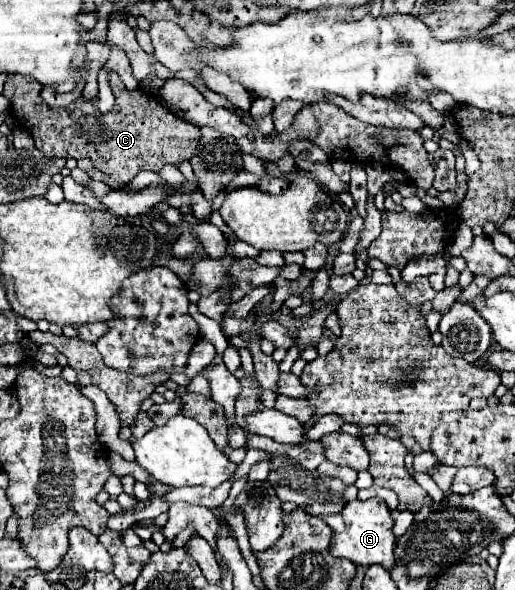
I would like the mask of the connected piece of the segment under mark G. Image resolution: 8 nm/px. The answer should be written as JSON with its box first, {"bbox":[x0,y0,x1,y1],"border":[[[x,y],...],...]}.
{"bbox":[330,499,396,569],"border":[[[368,499],[368,501],[348,501],[346,507],[342,509],[342,517],[344,517],[344,531],[342,533],[334,533],[332,535],[332,543],[330,543],[330,553],[334,557],[344,557],[350,559],[356,565],[382,565],[384,569],[392,569],[396,565],[394,561],[394,545],[396,545],[396,537],[392,535],[392,515],[388,505],[382,499]]]}

